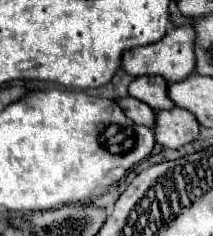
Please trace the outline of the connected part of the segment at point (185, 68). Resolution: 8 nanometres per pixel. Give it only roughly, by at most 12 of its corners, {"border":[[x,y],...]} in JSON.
{"border":[[179,26],[159,42],[125,50],[131,76],[179,82],[195,72],[195,30]]}

